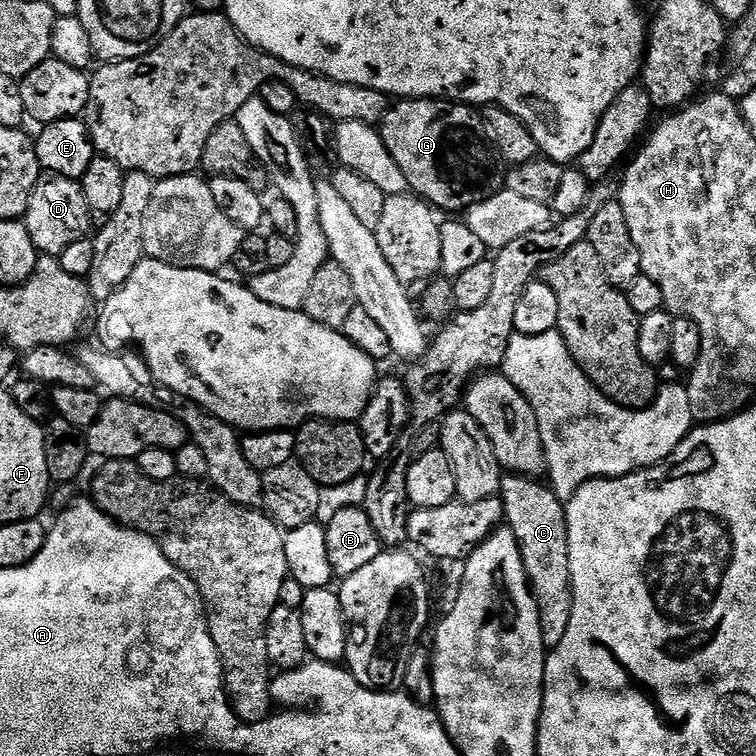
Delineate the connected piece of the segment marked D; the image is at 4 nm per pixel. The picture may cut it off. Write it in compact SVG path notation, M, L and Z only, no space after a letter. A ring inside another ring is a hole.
M53 172L47 173L36 184L22 219L26 230L30 230L30 238L37 252L57 258L64 253L66 246L74 246L74 242L85 239L89 235L88 227L94 223L79 183Z

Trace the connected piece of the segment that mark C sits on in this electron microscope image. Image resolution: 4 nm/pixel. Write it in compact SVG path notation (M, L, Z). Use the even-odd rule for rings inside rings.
M508 474L501 479L499 497L502 503L504 503L504 518L506 521L506 527L514 534L514 538L518 542L518 550L522 554L522 562L524 563L524 569L528 575L528 585L532 587L532 597L534 602L538 606L538 618L540 619L540 629L542 630L542 642L545 649L551 650L557 648L562 642L562 638L566 634L566 626L570 626L570 614L572 613L572 607L574 606L574 594L572 593L572 575L570 574L570 538L568 537L568 513L566 511L565 501L560 500L556 493L552 491L551 487L547 483L541 482L539 479L531 476L517 476L515 474Z

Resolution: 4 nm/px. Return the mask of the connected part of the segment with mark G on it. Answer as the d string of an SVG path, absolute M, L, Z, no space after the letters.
M400 98L389 107L378 125L378 131L386 150L390 150L390 158L394 158L394 162L398 162L398 170L406 174L409 189L427 200L433 209L445 208L448 214L460 214L478 202L486 202L486 198L505 191L505 161L488 137L484 117L475 107L458 104L455 100Z

